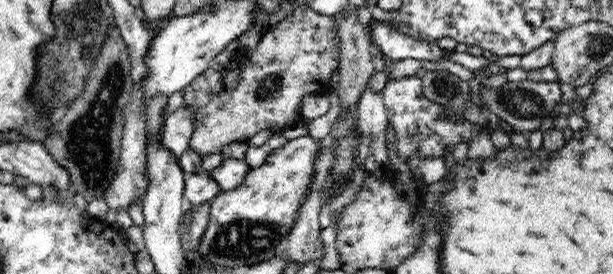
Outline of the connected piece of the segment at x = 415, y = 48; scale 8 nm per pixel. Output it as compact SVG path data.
M374 19L374 22L370 22L367 30L372 33L371 46L382 51L390 60L398 61L408 58L430 62L447 60L444 56L444 49L436 43L415 40L407 34L400 34L397 30L384 26L380 20Z

